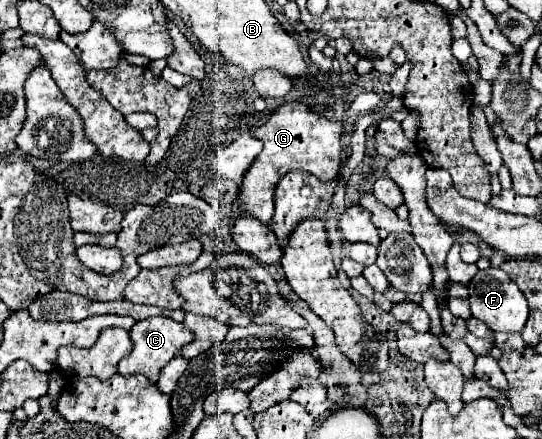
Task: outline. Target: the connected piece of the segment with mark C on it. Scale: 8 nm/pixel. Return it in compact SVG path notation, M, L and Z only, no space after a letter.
M157 316L157 318L135 322L135 326L131 328L131 340L133 340L133 352L119 362L117 372L119 374L143 374L151 384L155 384L159 380L161 368L179 352L179 346L193 340L193 334L183 324L171 318L165 318L165 316Z

